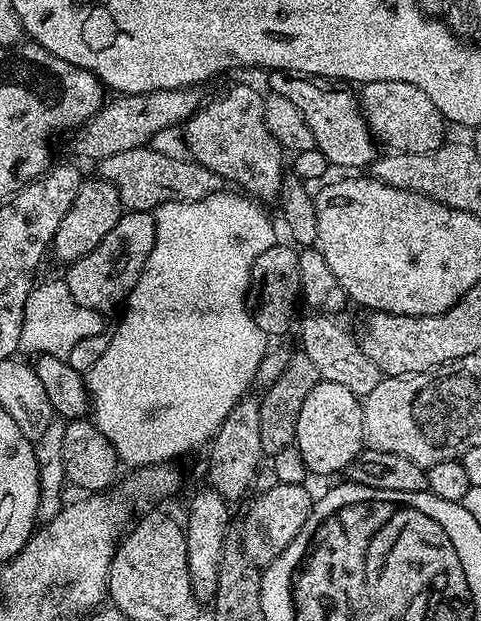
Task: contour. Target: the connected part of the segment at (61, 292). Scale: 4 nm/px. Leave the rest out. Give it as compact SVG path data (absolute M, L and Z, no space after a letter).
M57 278L57 280L45 282L41 286L36 285L27 296L27 304L23 312L21 350L31 356L50 354L53 357L68 359L71 348L75 348L75 344L79 344L79 340L87 340L87 336L95 336L106 329L105 322L101 318L104 318L102 311L87 308L83 304L79 304L79 300L75 300L75 296L71 296L71 290L67 288L64 279Z

